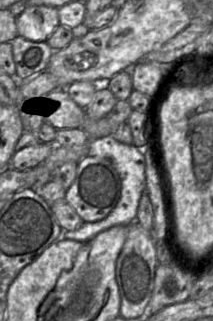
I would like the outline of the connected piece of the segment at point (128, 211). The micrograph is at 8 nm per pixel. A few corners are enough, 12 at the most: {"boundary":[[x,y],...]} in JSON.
{"boundary":[[112,135],[90,139],[88,156],[107,158],[121,180],[106,218],[61,238],[88,241],[136,221],[146,188],[145,152]]}

